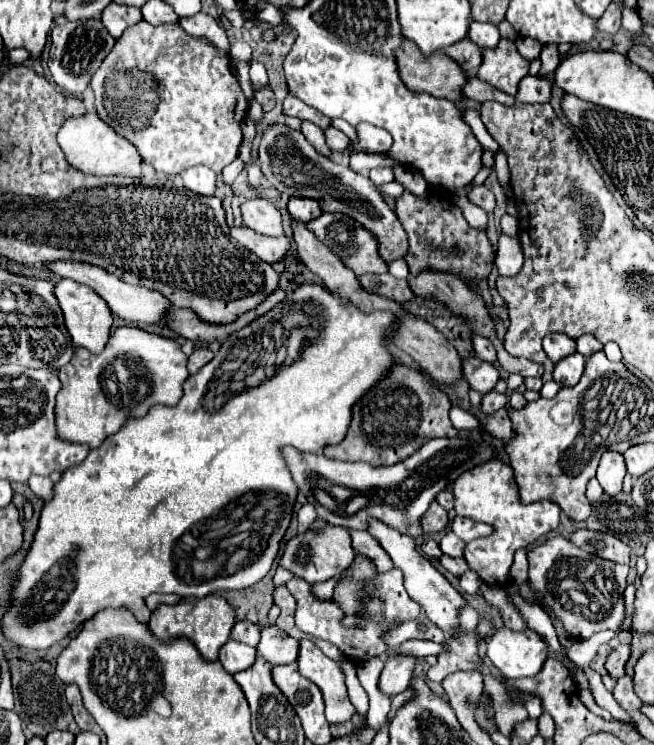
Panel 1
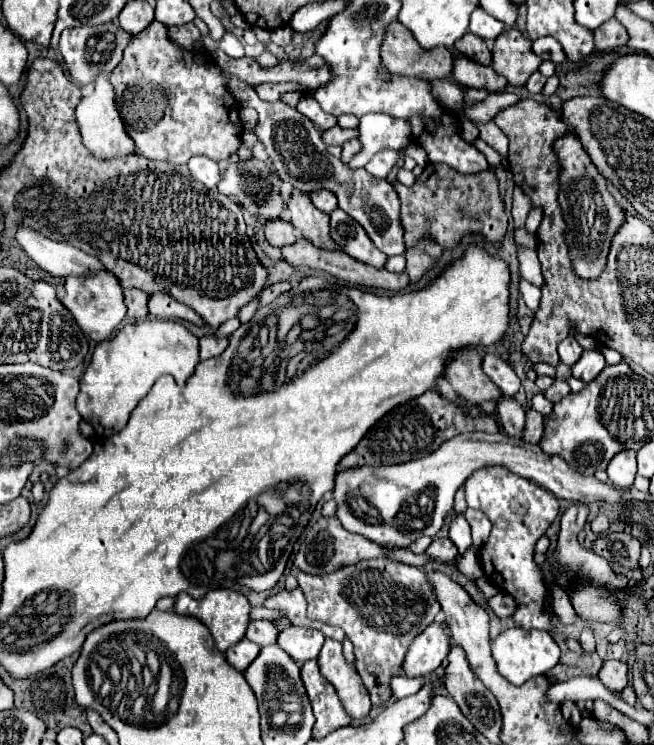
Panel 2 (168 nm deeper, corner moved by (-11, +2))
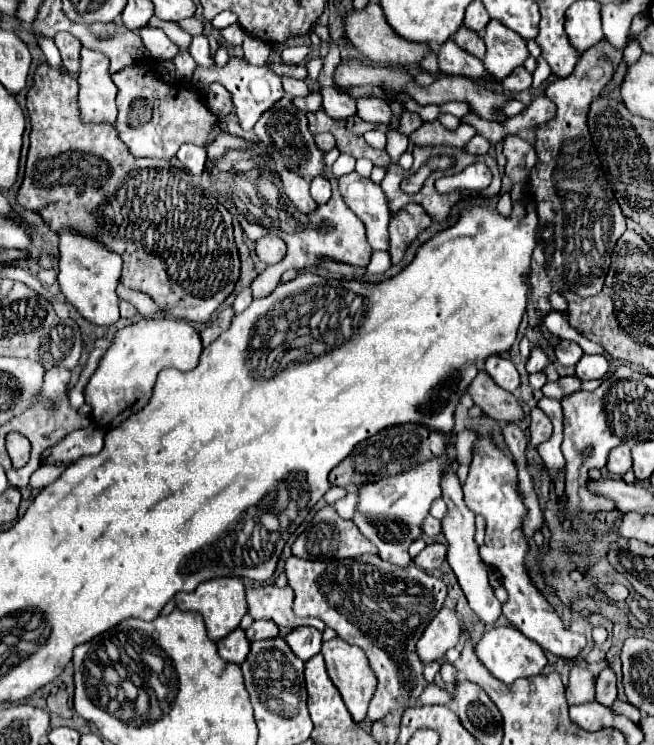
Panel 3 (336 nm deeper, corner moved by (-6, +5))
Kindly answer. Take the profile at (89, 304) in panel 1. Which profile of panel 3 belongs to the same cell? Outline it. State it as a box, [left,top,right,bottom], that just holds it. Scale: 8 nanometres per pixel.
[58,233,122,327]

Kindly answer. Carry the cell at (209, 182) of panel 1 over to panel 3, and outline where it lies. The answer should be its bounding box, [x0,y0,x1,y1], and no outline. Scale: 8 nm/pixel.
[176,145,206,175]

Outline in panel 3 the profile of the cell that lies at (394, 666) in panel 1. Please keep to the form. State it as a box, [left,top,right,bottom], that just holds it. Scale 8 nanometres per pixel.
[418,607,460,663]

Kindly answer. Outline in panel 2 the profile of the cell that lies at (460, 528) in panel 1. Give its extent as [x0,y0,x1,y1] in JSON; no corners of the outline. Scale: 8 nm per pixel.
[465,508,491,548]

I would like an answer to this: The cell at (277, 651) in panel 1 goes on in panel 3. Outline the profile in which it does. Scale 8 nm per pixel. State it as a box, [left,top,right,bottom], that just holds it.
[284,627,322,661]

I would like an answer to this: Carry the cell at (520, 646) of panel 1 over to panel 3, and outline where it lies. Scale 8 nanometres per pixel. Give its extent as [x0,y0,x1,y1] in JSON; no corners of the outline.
[476,625,548,683]

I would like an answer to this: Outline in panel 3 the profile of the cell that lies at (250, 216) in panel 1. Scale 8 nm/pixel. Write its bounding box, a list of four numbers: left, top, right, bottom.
[256,235,286,265]

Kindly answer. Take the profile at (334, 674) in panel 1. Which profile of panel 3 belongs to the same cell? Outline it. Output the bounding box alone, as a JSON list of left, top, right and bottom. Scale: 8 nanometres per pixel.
[322,637,376,723]

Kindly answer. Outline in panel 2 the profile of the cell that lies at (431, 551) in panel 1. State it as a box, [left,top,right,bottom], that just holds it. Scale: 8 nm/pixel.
[427,538,459,564]

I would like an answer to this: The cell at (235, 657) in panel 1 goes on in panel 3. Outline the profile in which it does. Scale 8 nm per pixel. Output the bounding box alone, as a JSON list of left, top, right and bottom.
[216,627,250,665]

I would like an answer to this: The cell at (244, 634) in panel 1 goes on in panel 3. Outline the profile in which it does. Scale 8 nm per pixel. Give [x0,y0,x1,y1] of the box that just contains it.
[246,619,278,641]

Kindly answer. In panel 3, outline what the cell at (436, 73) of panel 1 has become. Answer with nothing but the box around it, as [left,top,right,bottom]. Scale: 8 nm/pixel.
[344,3,432,67]

